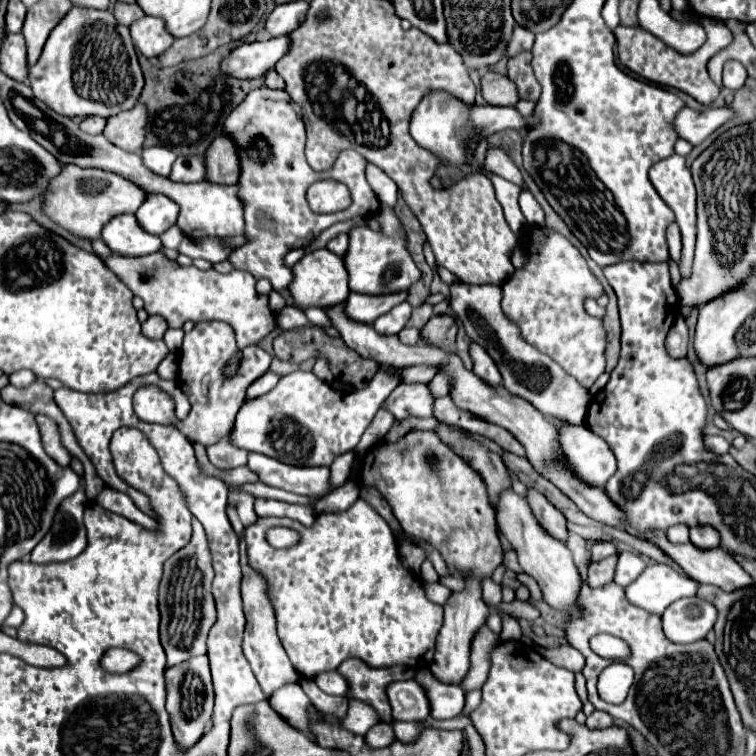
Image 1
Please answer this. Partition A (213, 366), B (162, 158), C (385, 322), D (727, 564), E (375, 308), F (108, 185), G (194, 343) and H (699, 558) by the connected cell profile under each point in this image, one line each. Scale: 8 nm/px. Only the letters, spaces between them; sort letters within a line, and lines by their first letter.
A G
B
C
D H
E
F

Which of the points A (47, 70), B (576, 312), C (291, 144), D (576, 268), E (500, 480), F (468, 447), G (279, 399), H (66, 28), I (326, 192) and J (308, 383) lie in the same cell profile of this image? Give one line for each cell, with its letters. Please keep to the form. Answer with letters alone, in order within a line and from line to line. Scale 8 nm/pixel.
A H
B D
C
E F
G J
I

